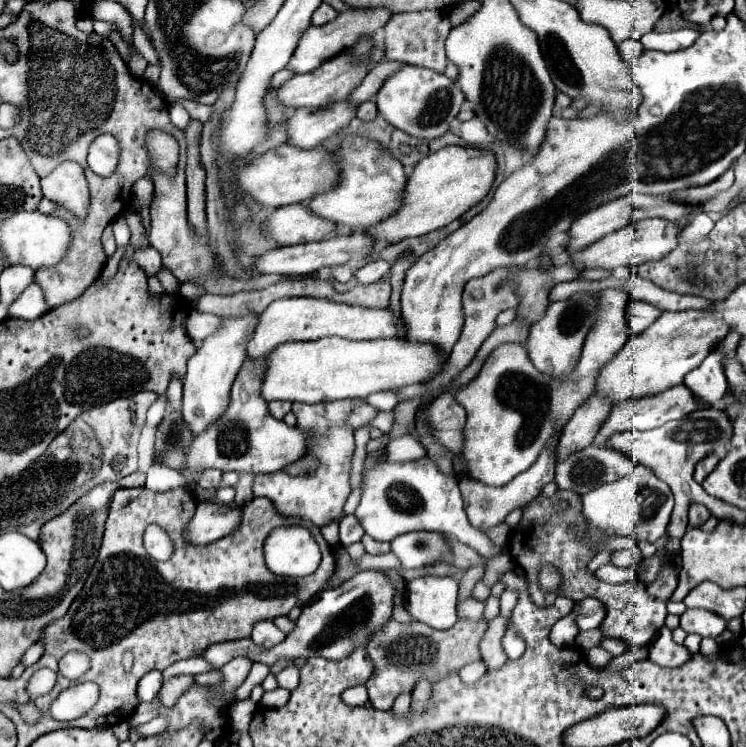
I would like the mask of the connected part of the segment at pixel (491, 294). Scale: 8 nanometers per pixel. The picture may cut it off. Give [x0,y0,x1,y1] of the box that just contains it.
[399,267,525,399]

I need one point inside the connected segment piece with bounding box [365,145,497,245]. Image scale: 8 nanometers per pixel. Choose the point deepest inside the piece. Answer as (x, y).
(445, 184)

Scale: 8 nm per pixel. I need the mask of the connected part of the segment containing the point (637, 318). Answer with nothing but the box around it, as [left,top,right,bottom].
[627,299,661,333]

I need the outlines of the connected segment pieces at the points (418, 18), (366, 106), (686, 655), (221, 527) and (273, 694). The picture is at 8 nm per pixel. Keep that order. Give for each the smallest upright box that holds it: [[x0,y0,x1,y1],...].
[[385,11,453,73],[357,101,377,121],[647,627,693,667],[183,503,241,545],[261,689,291,707]]

